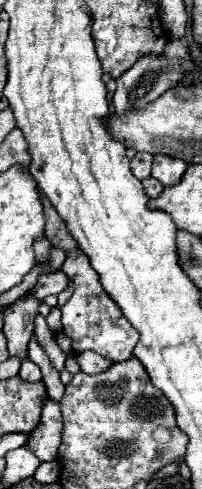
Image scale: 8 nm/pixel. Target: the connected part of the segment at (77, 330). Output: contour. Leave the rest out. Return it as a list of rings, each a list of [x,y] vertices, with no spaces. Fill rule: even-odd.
[[[80,248],[66,252],[66,262],[62,264],[64,274],[74,282],[72,298],[62,306],[62,332],[72,340],[72,352],[80,354],[84,350],[94,350],[112,362],[124,362],[132,356],[138,342],[138,332],[124,318],[118,304],[104,292],[96,270],[90,266],[88,256]]]

